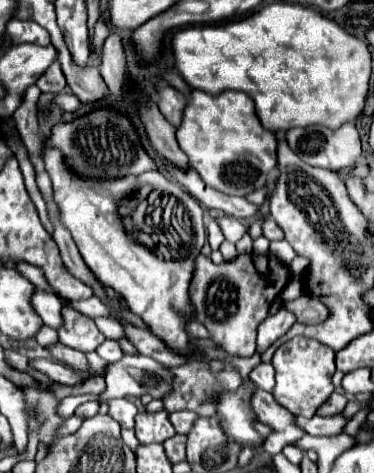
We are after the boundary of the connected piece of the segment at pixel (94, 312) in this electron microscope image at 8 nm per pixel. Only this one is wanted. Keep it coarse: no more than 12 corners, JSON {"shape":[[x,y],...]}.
{"shape":[[95,297],[71,301],[69,307],[89,315],[91,319],[107,315],[107,307]]}

